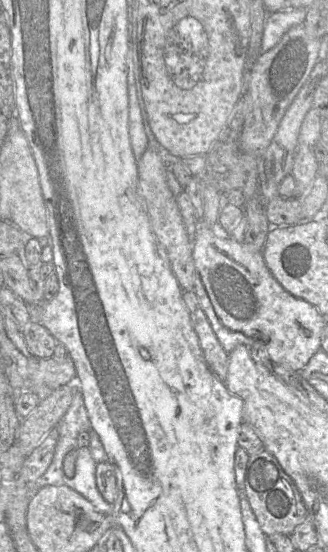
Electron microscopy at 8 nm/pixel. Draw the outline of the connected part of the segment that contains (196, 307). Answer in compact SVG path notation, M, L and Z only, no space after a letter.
M183 291L182 297L189 310L193 328L198 336L208 367L217 378L225 382L229 365L229 353L225 351L217 339L195 291Z

